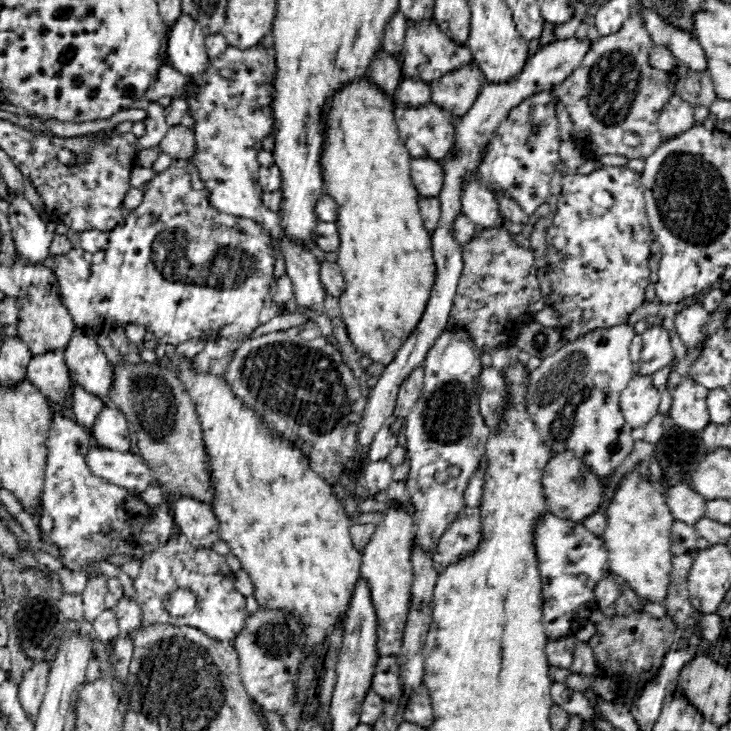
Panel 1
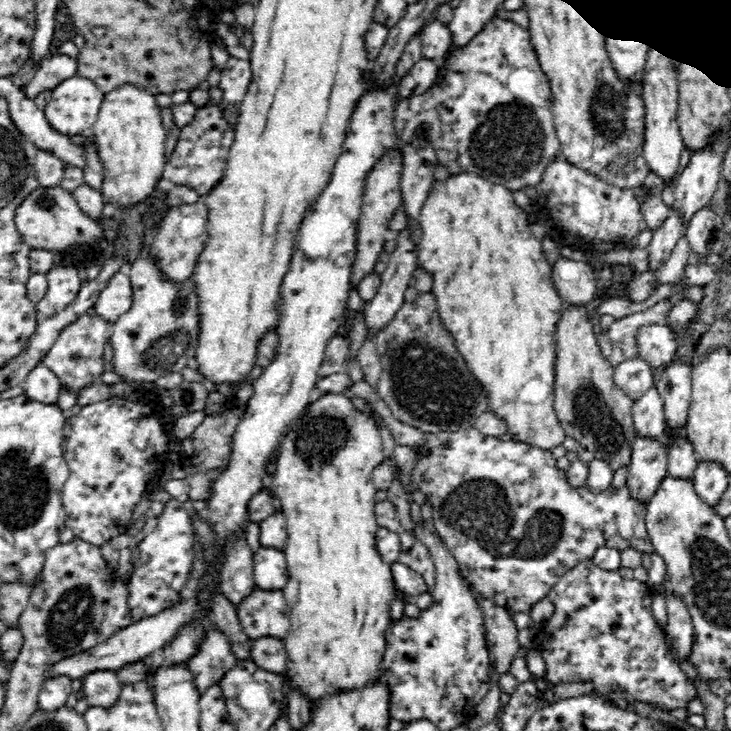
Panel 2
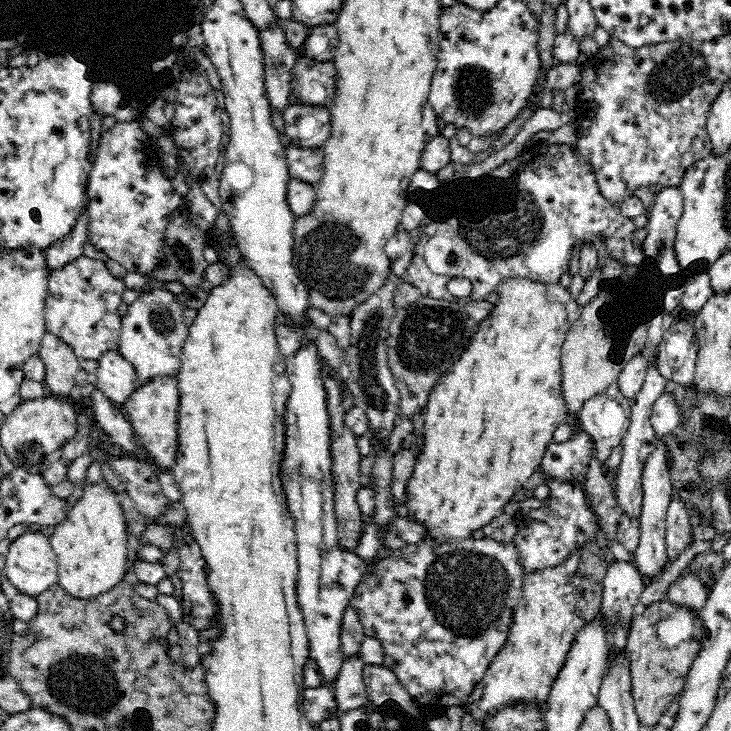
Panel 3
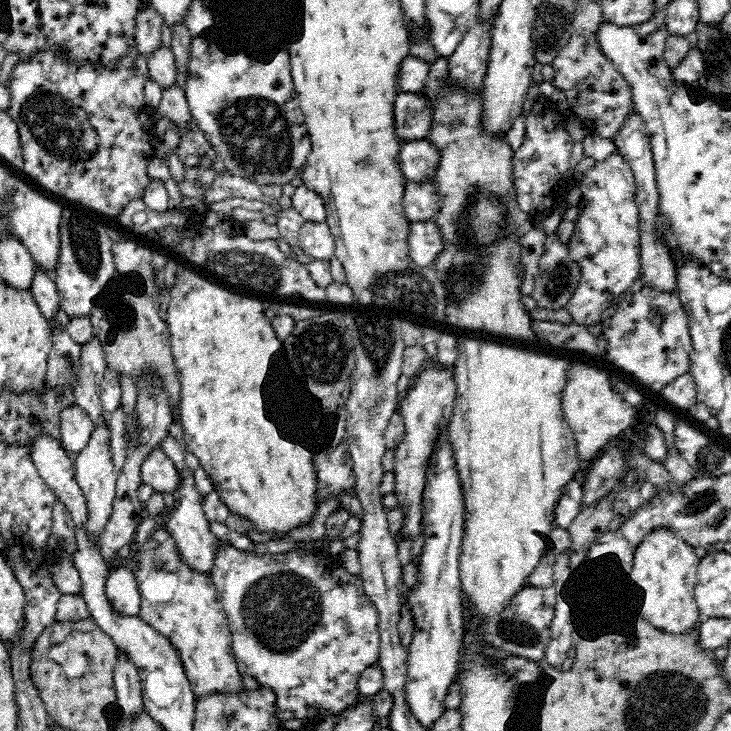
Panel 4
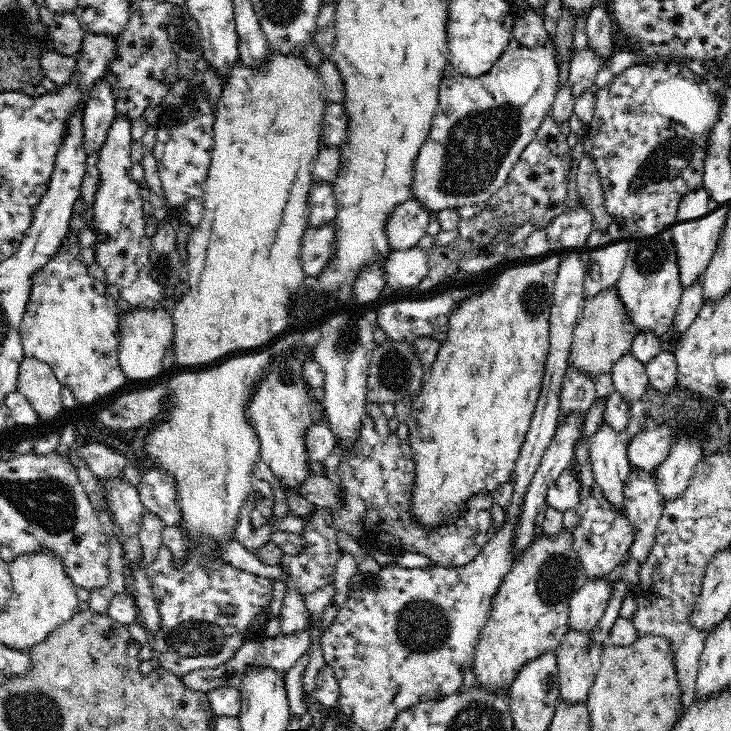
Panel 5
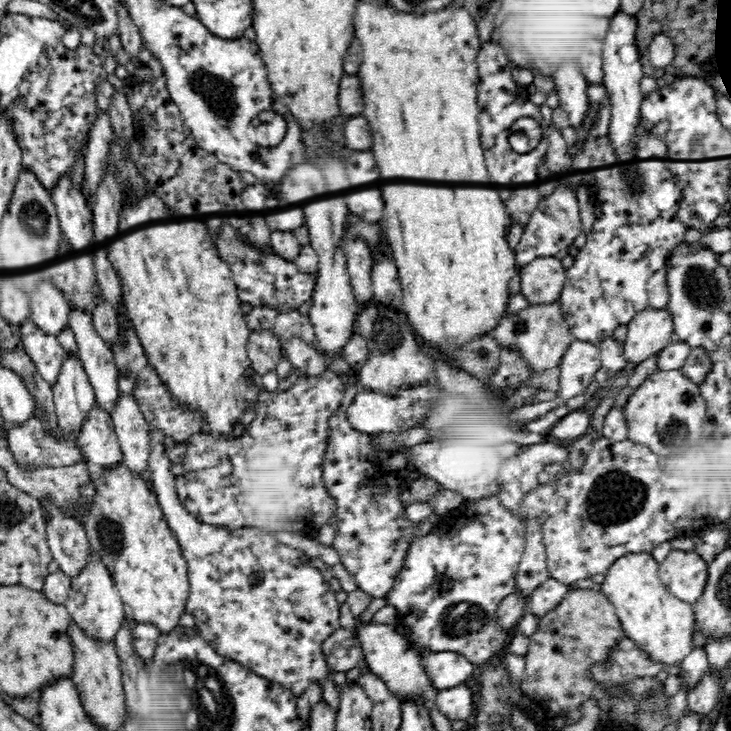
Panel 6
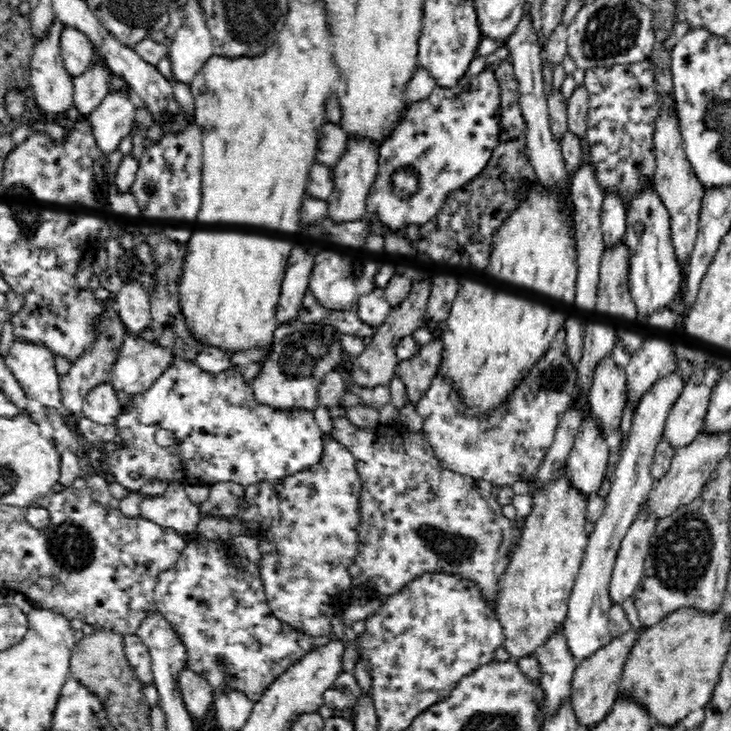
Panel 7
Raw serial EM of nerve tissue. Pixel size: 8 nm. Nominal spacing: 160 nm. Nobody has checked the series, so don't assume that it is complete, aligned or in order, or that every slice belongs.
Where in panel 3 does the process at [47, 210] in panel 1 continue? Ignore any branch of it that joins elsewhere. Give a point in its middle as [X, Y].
[642, 114]

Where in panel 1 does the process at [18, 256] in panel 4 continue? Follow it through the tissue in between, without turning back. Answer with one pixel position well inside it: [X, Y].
[10, 368]

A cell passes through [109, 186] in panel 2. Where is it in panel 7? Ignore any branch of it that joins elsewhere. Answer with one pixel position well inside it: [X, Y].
[20, 690]

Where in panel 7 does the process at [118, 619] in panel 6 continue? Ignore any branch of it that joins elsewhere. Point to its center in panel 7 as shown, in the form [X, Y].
[585, 630]

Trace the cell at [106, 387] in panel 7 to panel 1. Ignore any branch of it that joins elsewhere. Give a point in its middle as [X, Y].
[640, 402]

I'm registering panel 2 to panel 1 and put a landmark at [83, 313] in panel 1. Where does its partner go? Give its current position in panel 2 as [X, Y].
[637, 490]

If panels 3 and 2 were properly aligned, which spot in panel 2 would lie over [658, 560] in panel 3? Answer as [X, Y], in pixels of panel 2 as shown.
[689, 212]

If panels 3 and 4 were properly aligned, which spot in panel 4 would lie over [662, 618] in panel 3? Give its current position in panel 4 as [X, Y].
[84, 648]

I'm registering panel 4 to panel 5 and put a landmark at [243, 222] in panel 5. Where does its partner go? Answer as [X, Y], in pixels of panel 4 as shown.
[484, 216]

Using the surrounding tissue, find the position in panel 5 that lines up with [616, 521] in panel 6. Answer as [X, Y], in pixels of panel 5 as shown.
[53, 528]

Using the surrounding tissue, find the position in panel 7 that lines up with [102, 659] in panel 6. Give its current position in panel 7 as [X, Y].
[581, 705]

